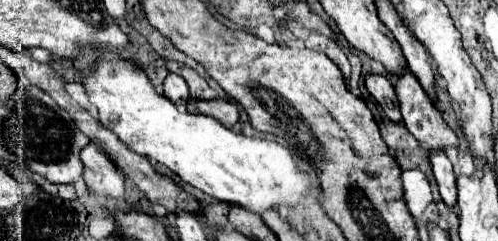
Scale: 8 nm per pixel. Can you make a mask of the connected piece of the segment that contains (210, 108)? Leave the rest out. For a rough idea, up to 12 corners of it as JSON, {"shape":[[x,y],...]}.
{"shape":[[225,99],[189,101],[187,111],[215,117],[229,129],[237,105]]}

